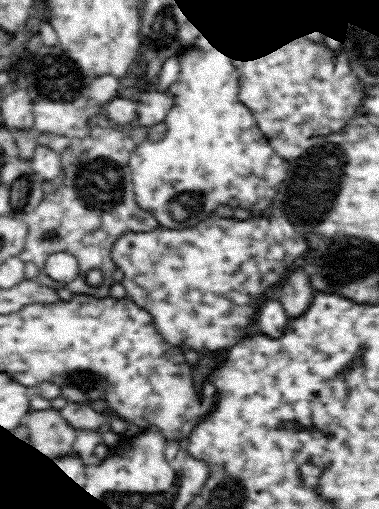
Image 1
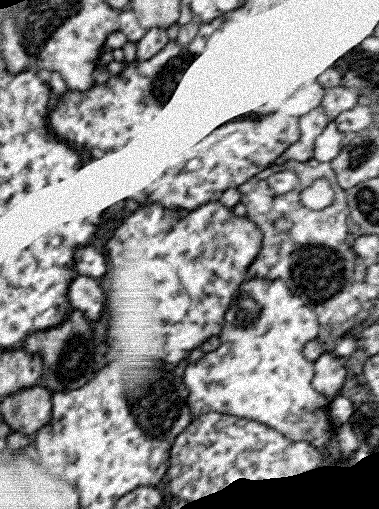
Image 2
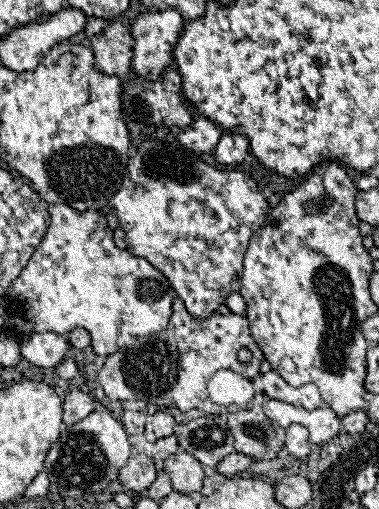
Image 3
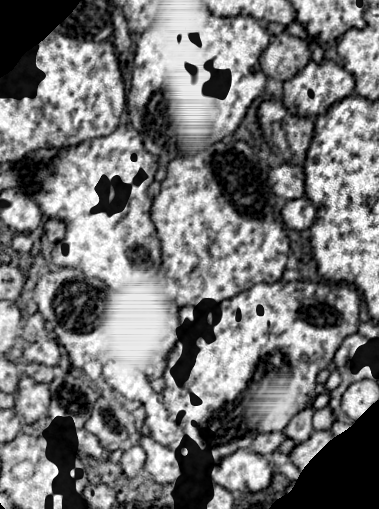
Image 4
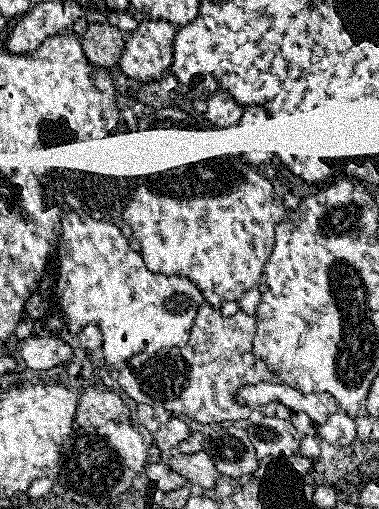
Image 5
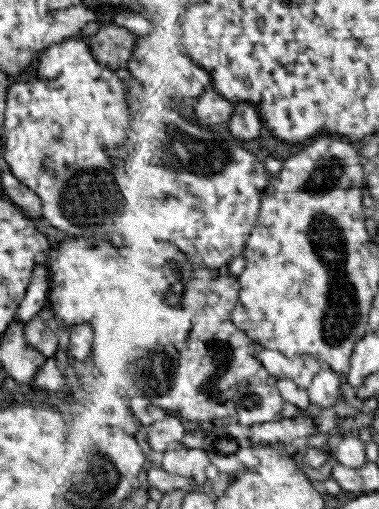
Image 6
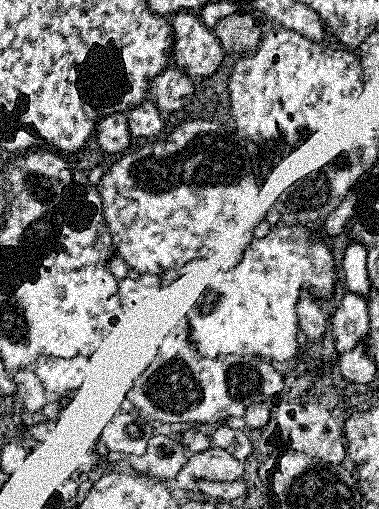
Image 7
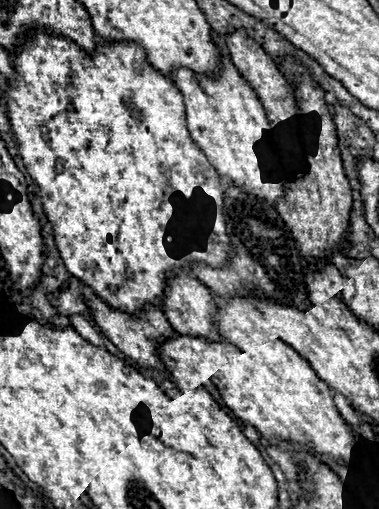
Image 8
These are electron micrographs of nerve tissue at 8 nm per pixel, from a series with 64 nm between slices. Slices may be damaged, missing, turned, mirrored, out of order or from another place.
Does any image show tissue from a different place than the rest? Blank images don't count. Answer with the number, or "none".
8

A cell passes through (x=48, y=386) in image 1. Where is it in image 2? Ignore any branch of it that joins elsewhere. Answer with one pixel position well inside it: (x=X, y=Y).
(x=187, y=32)

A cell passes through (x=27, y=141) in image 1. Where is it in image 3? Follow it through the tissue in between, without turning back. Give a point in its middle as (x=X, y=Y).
(x=168, y=446)

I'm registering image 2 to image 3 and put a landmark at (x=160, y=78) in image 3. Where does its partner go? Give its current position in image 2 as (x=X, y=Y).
(x=39, y=347)

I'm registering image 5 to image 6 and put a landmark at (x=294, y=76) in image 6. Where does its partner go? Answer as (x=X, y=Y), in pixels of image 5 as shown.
(x=308, y=72)

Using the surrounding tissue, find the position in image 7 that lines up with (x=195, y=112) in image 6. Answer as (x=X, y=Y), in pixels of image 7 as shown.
(x=169, y=125)

